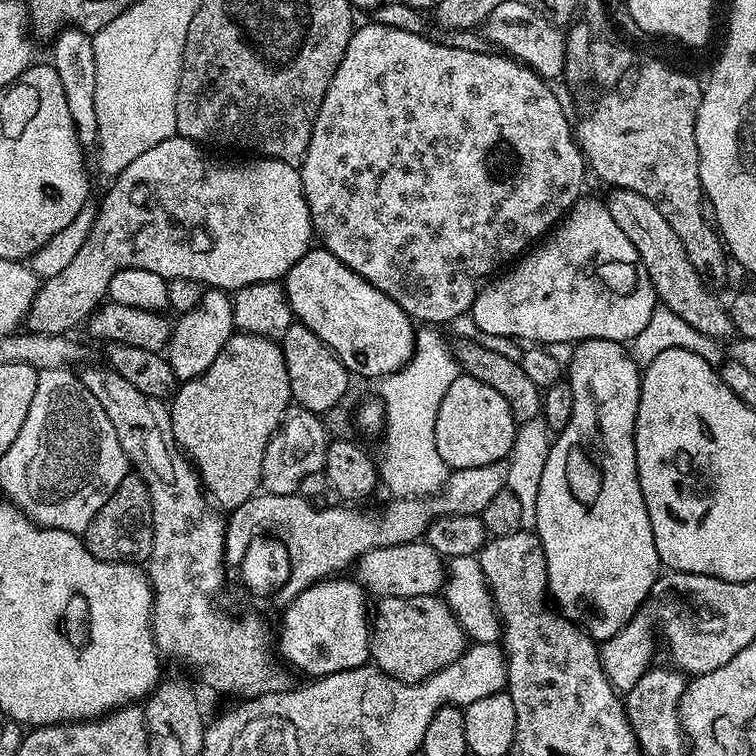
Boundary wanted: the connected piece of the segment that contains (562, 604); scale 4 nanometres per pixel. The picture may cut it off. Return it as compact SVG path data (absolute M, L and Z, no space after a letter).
M594 338L580 342L573 350L573 360L566 367L566 379L570 390L574 390L574 414L570 414L570 422L553 439L552 449L546 458L546 470L542 470L542 482L538 486L538 506L536 507L536 537L542 542L542 550L546 554L546 570L548 571L548 590L555 607L571 622L587 632L588 637L597 642L614 638L618 630L622 630L632 617L644 606L656 579L662 575L662 565L658 558L658 550L654 546L654 530L650 526L650 514L646 514L646 502L642 498L642 490L638 482L636 469L636 415L640 401L640 378L642 372L629 349L618 340Z

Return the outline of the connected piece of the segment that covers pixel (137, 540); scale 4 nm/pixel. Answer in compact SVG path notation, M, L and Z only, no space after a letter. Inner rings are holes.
M129 474L118 482L118 490L106 498L106 506L94 514L90 526L82 533L84 545L102 562L143 565L154 546L154 518L150 490L140 476Z

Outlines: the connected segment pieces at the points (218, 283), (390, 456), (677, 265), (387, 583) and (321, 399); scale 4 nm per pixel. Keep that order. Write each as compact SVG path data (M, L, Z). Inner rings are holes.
M173 134L162 142L158 142L158 146L146 150L146 154L138 154L138 158L134 158L134 162L130 162L130 166L126 166L126 170L118 172L117 180L113 182L112 189L105 196L104 202L98 206L96 220L92 224L92 229L82 246L82 250L70 262L70 266L66 266L66 270L62 270L62 274L47 277L41 283L40 289L36 291L36 298L32 303L31 311L28 312L28 319L26 321L27 327L31 331L49 332L52 336L59 336L71 333L73 331L71 328L76 328L79 324L81 327L88 317L101 304L105 303L108 287L110 286L110 278L114 278L114 274L118 274L123 268L150 270L153 274L158 274L163 280L167 281L174 278L194 278L194 282L198 282L208 288L218 288L221 290L245 288L254 282L279 281L287 276L288 271L294 266L294 262L298 262L298 258L302 258L308 253L309 247L314 240L312 219L310 218L310 210L308 209L306 194L302 186L299 167L295 164L287 164L281 160L269 160L267 158L248 158L252 160L244 160L241 164L215 164L214 161L207 160L204 157L204 151L205 149L201 145L187 140L182 135Z
M424 326L416 333L416 349L404 368L379 381L378 399L384 404L384 445L378 454L378 476L393 497L402 500L437 495L448 481L450 469L438 454L434 442L434 422L438 422L438 406L450 390L450 382L461 375L453 349L448 348L439 327Z
M612 188L609 193L606 203L610 214L614 222L618 222L622 234L626 234L630 242L634 242L634 250L638 250L640 263L651 283L655 299L663 307L674 310L680 318L711 340L720 342L723 341L723 336L731 337L734 329L725 301L720 301L707 288L709 285L705 277L694 270L694 262L690 262L686 246L682 246L678 234L674 234L670 222L666 222L662 212L650 202L650 198L642 198L642 194L629 188Z
M423 539L411 540L398 546L386 546L370 550L361 556L354 565L354 579L365 593L376 595L376 598L418 598L419 596L434 596L443 589L446 575L446 561Z
M293 322L290 330L286 330L282 347L286 358L286 374L290 374L293 401L308 412L317 414L325 414L331 408L338 407L340 399L348 392L350 373L330 350L330 346L326 346L326 342L322 342L314 330L302 323Z

